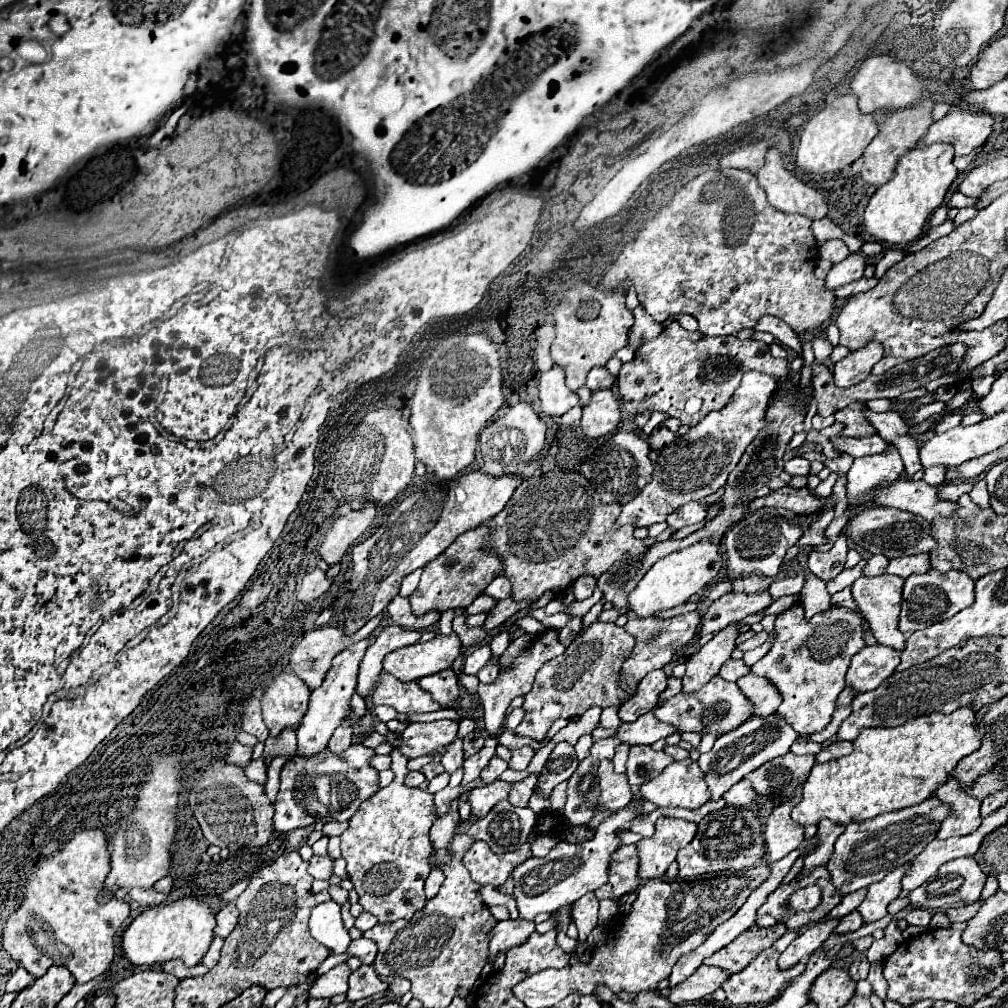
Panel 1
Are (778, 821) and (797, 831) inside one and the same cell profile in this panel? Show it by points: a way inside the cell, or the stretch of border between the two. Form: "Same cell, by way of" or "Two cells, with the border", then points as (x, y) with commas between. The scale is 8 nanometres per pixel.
Same cell, by way of (784, 833)

